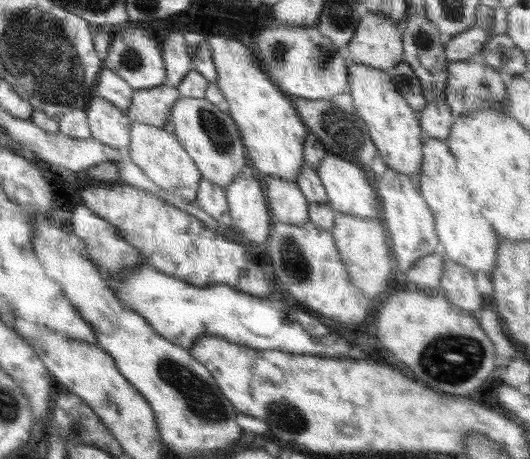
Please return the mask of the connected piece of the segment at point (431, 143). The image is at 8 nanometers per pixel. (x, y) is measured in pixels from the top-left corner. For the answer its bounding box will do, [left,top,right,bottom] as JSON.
[416,136,502,275]

